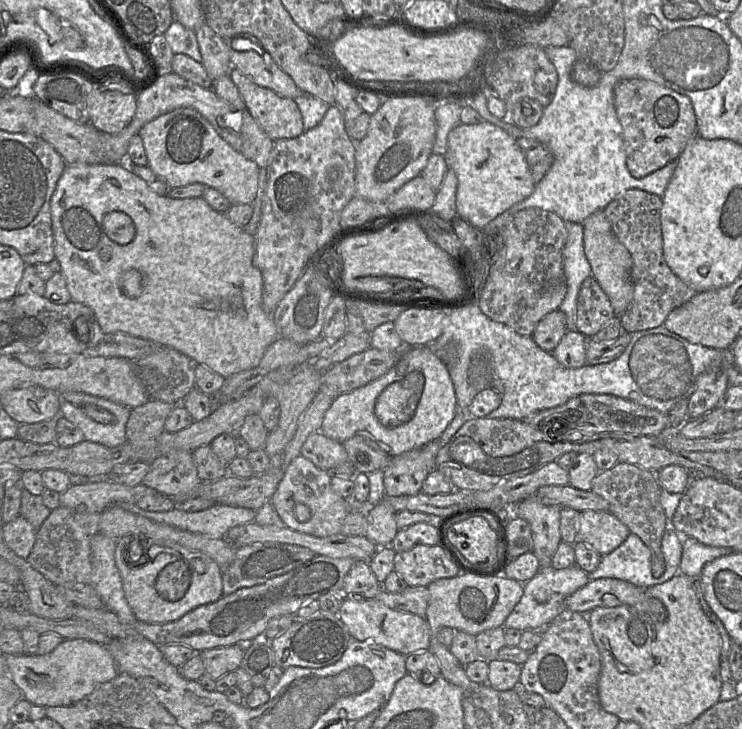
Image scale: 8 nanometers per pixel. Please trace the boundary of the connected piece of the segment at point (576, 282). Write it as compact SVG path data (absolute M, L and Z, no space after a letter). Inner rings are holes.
M565 222L565 226L568 236L562 250L562 258L567 292L559 310L566 316L568 330L576 330L576 306L579 288L586 278L592 277L592 272L584 253L582 224Z

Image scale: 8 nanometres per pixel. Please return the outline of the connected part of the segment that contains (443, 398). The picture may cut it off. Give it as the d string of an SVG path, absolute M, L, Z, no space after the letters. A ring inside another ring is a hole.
M416 346L408 348L383 376L365 386L337 396L324 415L321 432L340 443L352 437L361 437L369 446L395 457L439 439L453 420L456 411L455 389L447 366L429 346Z

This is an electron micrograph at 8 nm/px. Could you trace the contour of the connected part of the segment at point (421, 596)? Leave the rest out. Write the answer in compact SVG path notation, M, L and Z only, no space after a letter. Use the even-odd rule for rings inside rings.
M425 586L407 587L399 593L391 593L383 588L374 598L390 609L409 612L424 617L429 603L429 591Z

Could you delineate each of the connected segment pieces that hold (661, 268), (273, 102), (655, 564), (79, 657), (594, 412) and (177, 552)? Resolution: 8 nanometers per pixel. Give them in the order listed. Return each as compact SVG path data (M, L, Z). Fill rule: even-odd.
M629 189L603 209L612 232L632 258L630 277L634 289L633 299L619 317L624 331L630 334L663 325L674 309L697 294L671 271L663 257L661 207L662 199L659 196L643 190Z
M236 68L230 69L229 77L238 88L246 109L272 140L291 139L304 132L302 115L294 99L282 97L269 88L259 86Z
M618 462L611 469L599 472L591 486L592 492L608 502L608 512L627 526L629 531L637 535L650 549L651 569L655 578L659 578L665 572L661 542L665 531L670 528L669 519L661 503L661 489L654 472L625 462Z
M64 639L45 655L3 654L7 672L32 705L68 706L93 692L100 684L119 675L115 661L105 645L87 639Z
M580 394L564 404L517 420L522 420L552 437L570 431L580 431L584 434L626 433L637 436L656 436L669 427L667 413L610 394Z
M126 535L115 549L125 598L137 620L148 624L173 622L223 596L222 569L209 556L167 540L148 538L146 545L142 541L137 535Z

